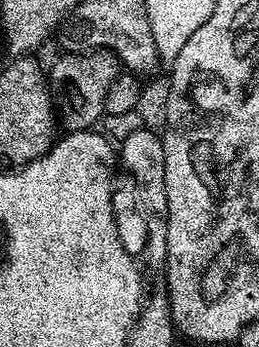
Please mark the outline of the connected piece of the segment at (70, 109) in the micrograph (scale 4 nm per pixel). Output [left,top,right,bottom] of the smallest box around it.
[47,51,119,135]

